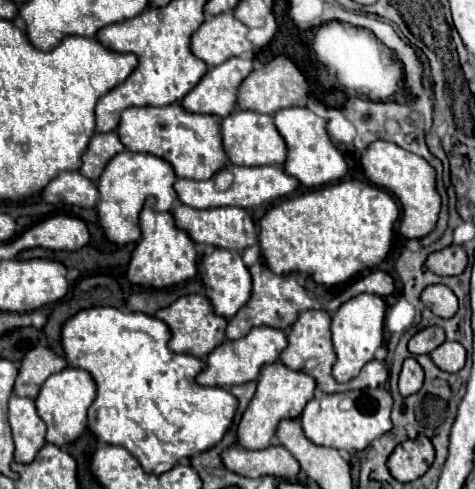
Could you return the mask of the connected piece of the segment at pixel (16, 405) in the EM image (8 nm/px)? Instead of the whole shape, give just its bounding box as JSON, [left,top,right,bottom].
[8,394,46,464]

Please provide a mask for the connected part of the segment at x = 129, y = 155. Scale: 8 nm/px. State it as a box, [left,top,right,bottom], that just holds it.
[98,150,176,245]

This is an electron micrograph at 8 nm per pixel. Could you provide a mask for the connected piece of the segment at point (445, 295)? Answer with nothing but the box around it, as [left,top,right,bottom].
[420,284,458,318]

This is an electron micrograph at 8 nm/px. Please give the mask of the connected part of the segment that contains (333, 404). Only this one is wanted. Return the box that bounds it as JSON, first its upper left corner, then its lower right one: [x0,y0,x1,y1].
[302,388,392,450]

